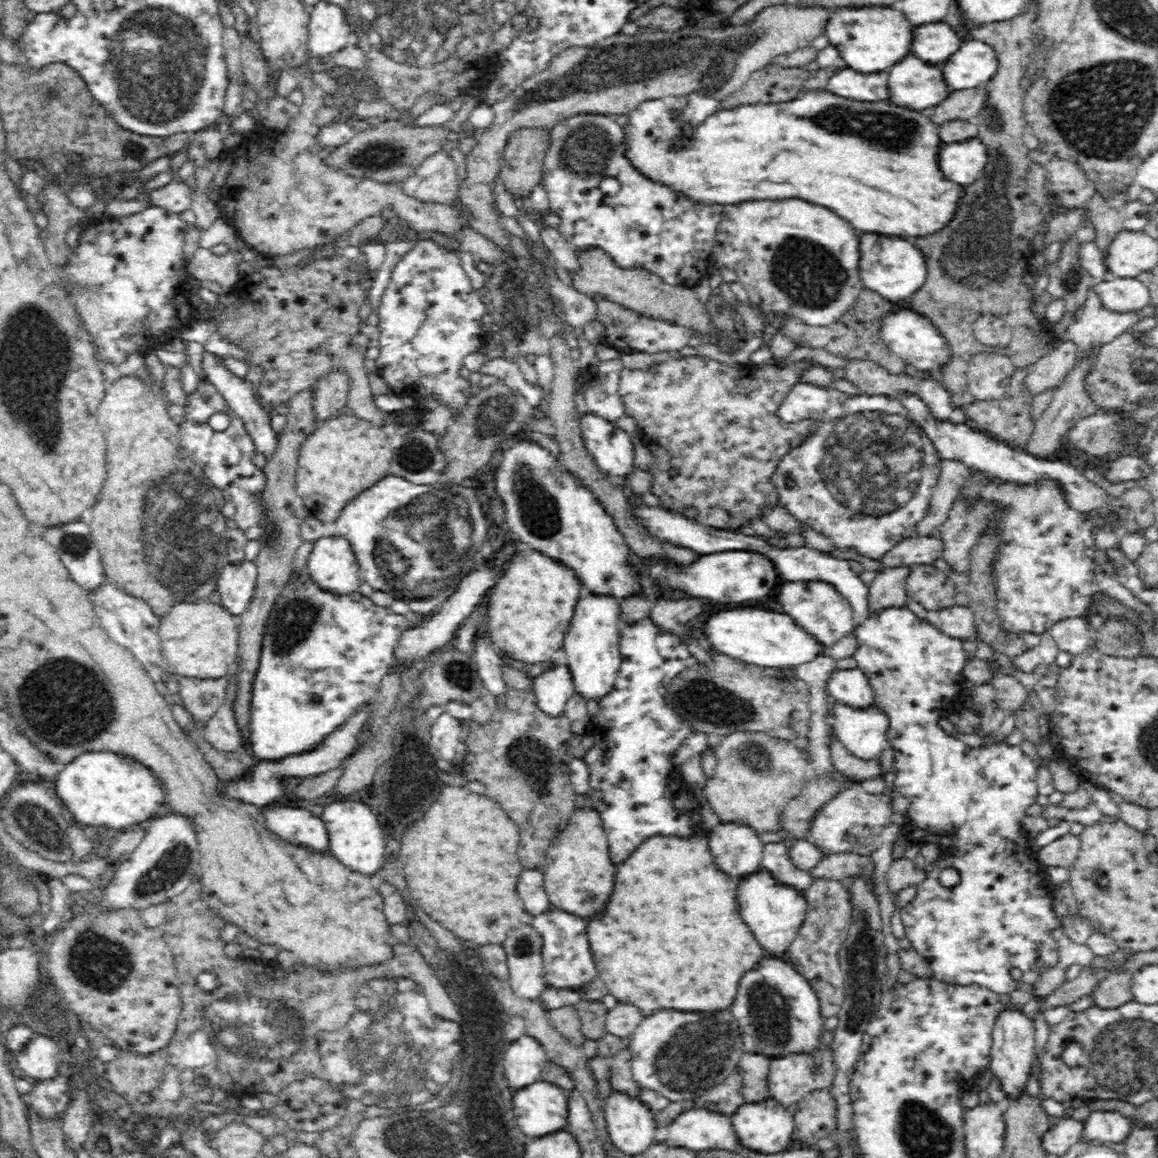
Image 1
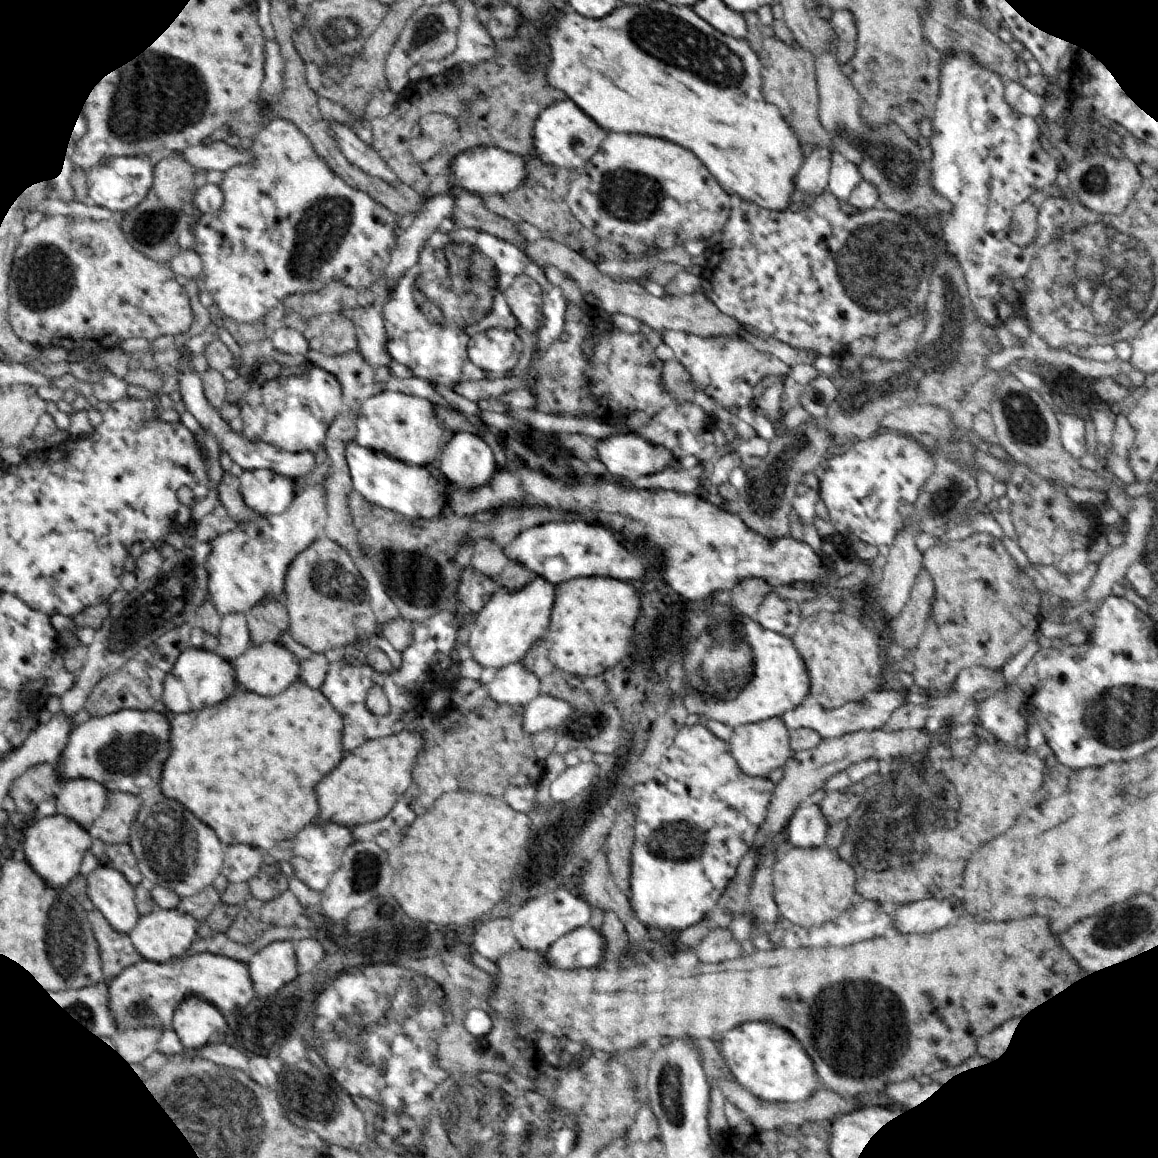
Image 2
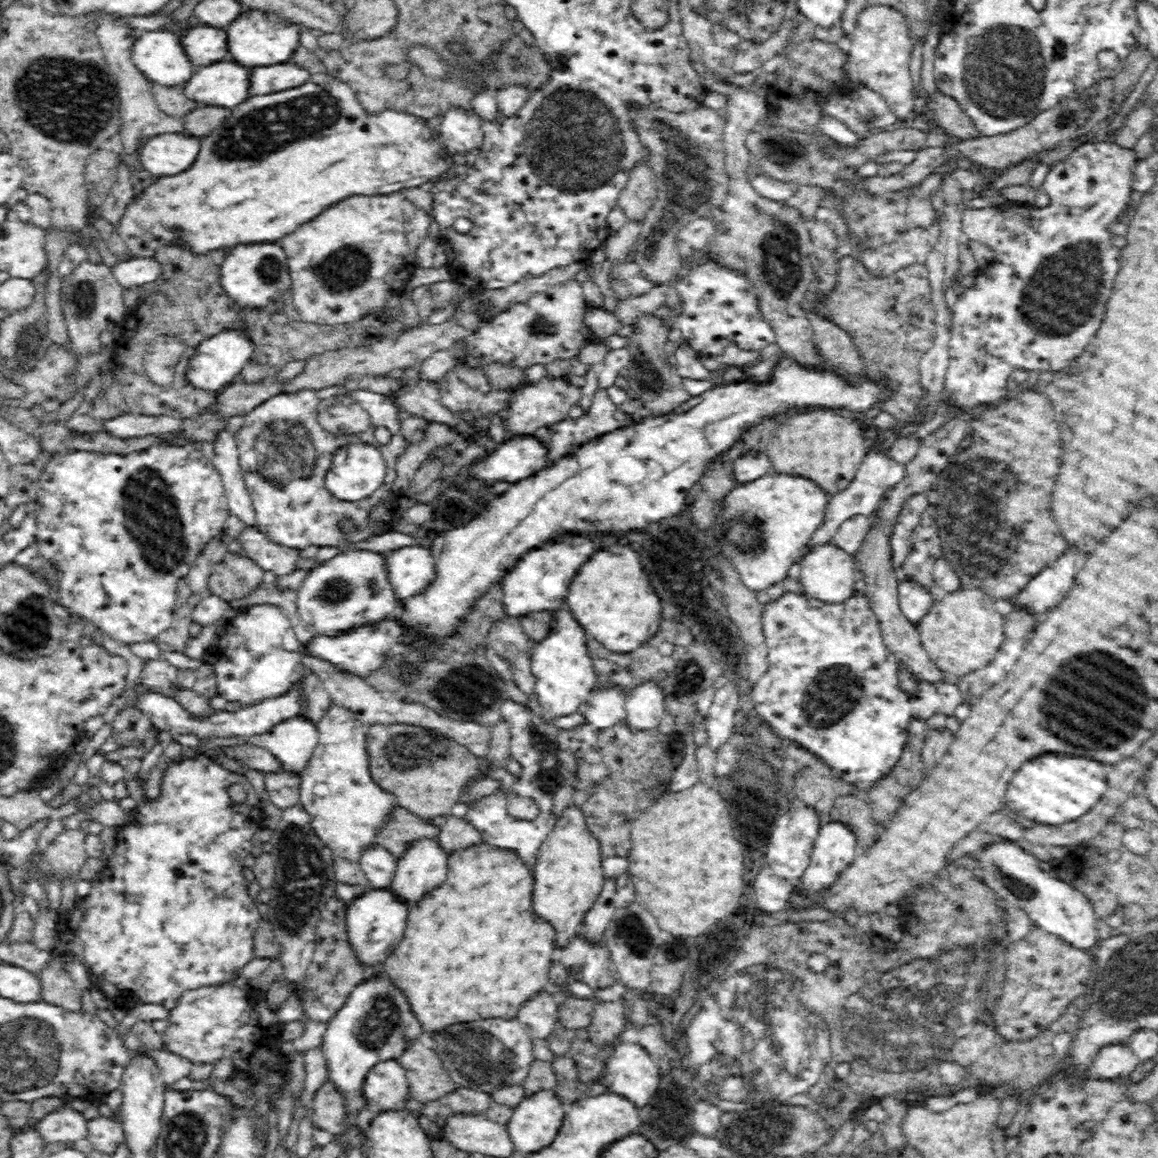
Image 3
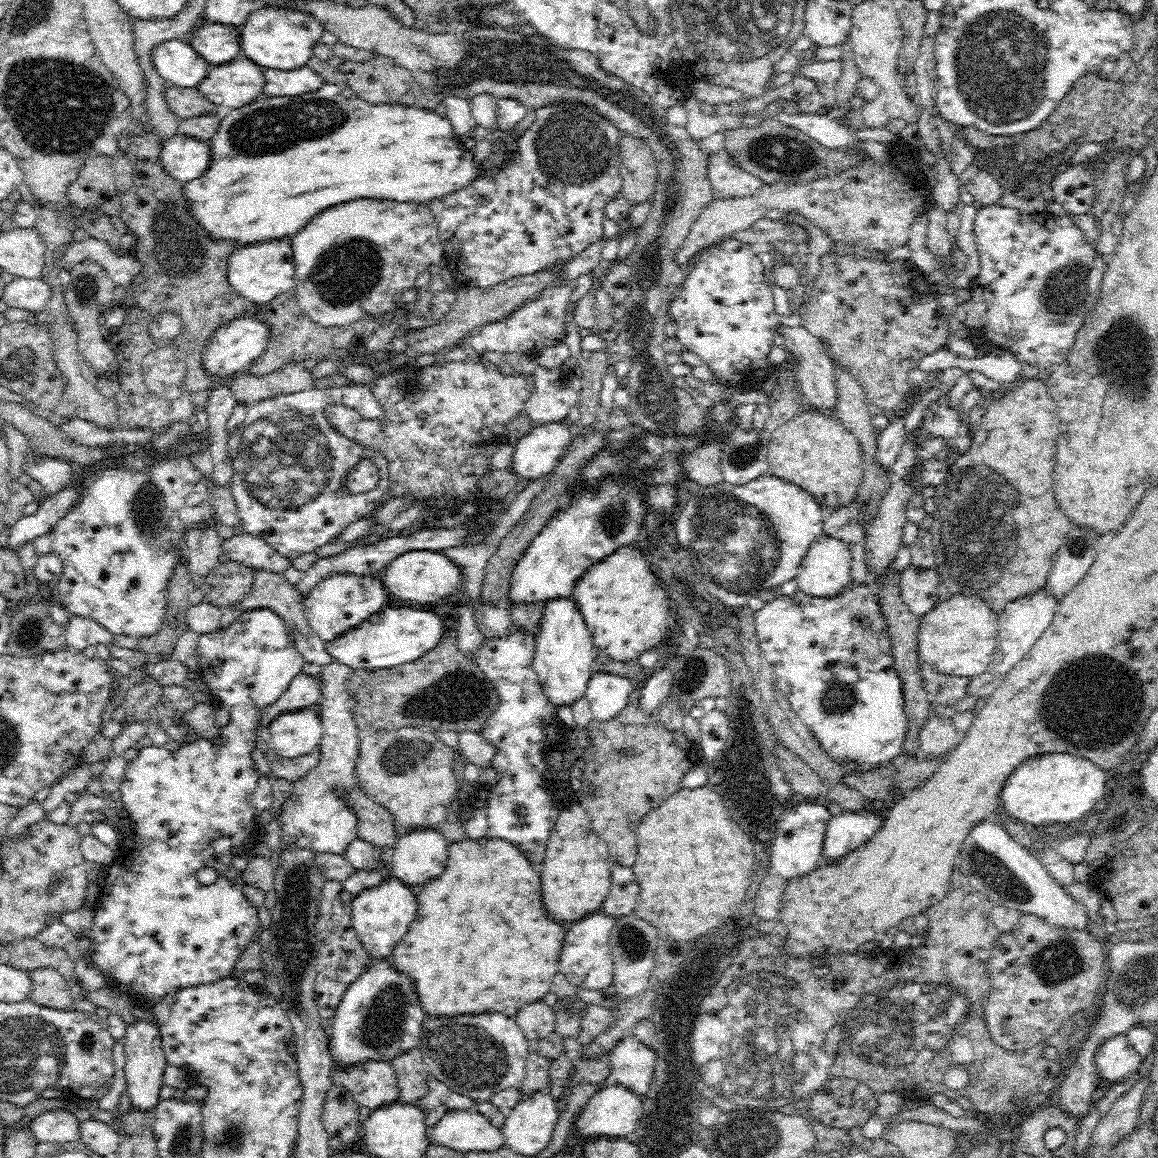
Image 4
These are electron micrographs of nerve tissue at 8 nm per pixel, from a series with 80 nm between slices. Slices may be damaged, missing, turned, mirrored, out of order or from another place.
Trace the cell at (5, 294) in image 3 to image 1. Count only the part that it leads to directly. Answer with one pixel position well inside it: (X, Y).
(1121, 295)

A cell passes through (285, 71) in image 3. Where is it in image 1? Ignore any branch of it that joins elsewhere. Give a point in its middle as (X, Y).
(847, 82)

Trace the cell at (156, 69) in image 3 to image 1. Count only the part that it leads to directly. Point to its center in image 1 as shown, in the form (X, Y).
(974, 63)

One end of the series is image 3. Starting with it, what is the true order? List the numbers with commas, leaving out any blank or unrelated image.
3, 2, 4, 1

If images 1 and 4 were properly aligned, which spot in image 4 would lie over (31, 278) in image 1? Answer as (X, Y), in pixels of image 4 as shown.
(1126, 278)

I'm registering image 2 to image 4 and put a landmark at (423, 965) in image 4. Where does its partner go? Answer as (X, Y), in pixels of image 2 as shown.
(197, 744)

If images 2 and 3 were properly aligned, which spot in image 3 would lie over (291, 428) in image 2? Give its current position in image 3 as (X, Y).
(268, 674)

